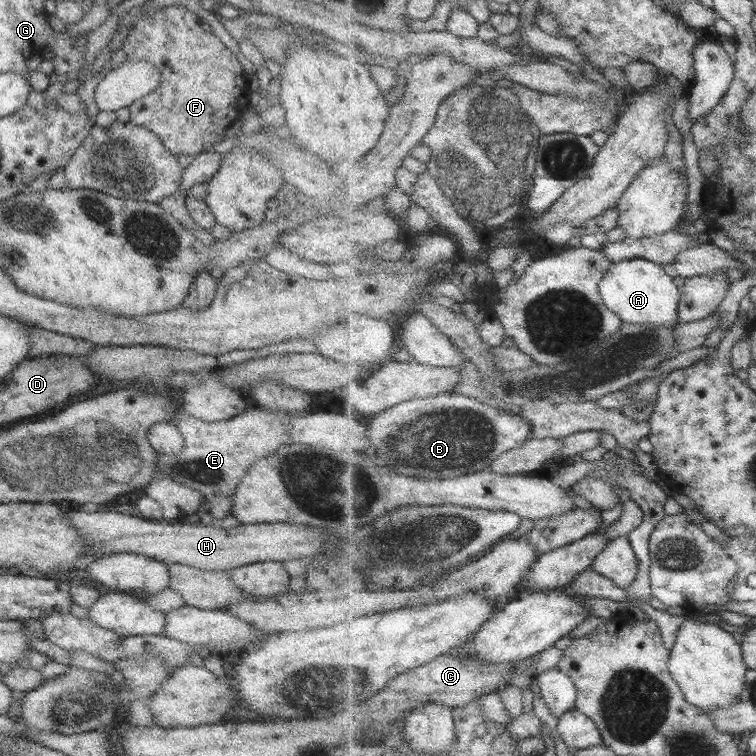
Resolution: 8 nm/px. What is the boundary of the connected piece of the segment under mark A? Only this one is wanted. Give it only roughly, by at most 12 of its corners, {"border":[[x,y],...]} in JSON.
{"border":[[644,258],[612,264],[604,303],[627,324],[678,326],[682,289]]}

